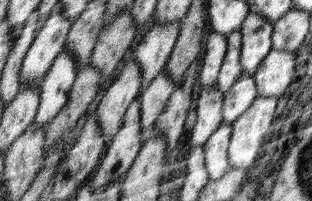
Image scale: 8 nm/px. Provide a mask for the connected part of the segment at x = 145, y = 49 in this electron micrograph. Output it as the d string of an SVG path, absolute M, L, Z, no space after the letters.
M180 23L155 24L137 46L135 61L142 65L142 87L145 91L147 86L157 77L169 59L180 30Z

